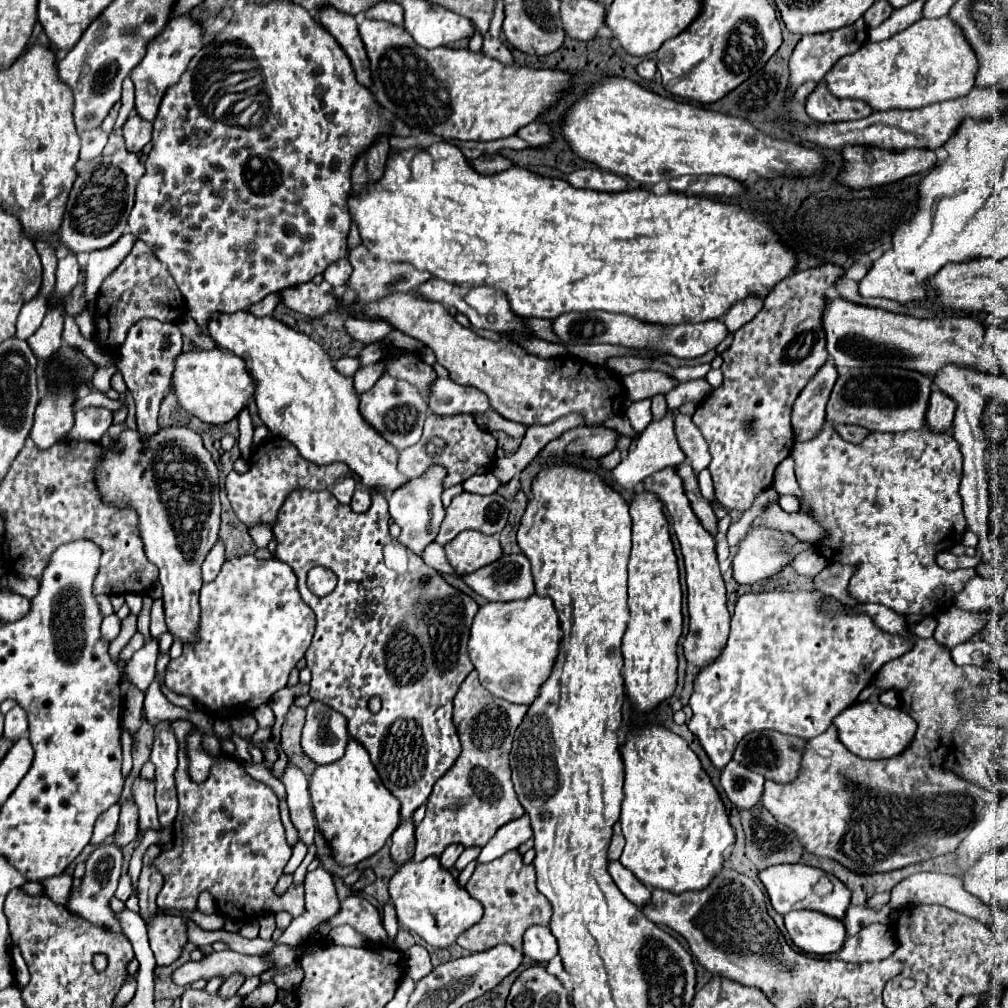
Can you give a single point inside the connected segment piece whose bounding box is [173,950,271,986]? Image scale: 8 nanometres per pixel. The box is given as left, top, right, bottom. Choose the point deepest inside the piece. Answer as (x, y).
(224, 963)

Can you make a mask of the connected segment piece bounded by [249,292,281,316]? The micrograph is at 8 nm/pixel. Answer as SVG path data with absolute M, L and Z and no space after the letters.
M273 292L273 294L269 294L269 296L265 296L261 302L257 302L257 304L253 304L251 308L249 308L249 312L251 314L255 314L255 316L269 316L273 310L275 310L275 306L281 302L281 292Z

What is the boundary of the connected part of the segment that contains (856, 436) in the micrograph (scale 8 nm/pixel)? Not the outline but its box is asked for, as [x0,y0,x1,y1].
[835,424,869,444]

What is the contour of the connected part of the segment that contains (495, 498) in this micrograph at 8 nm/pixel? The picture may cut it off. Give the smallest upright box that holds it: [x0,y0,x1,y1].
[435,492,509,544]

